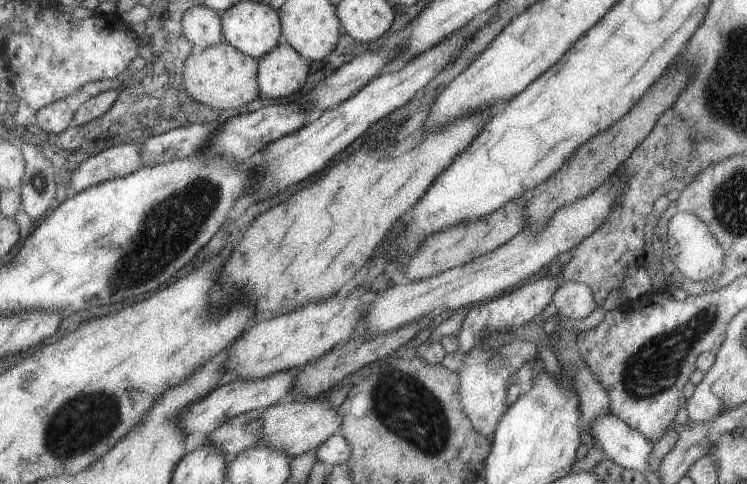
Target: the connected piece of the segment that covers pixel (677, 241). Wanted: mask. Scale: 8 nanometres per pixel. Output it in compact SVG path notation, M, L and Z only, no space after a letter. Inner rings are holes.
M681 211L671 215L666 228L666 244L673 264L691 281L717 280L717 276L721 276L723 250L708 226L693 213Z

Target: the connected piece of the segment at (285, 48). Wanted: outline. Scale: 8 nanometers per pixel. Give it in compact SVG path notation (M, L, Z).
M281 42L260 61L260 92L271 98L287 98L307 84L310 62L292 44Z

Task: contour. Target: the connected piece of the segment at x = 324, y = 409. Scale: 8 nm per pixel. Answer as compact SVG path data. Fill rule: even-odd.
M292 398L283 406L273 405L266 408L262 414L263 442L259 446L265 445L274 449L280 449L291 457L315 451L320 447L321 443L324 443L335 433L342 432L343 420L338 412L338 408L331 408L327 399L318 401L315 398L301 400Z

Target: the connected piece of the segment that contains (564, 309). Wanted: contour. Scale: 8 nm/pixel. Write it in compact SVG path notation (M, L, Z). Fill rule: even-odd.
M561 281L552 294L552 303L557 307L559 318L578 321L589 316L597 307L591 289L577 281Z

